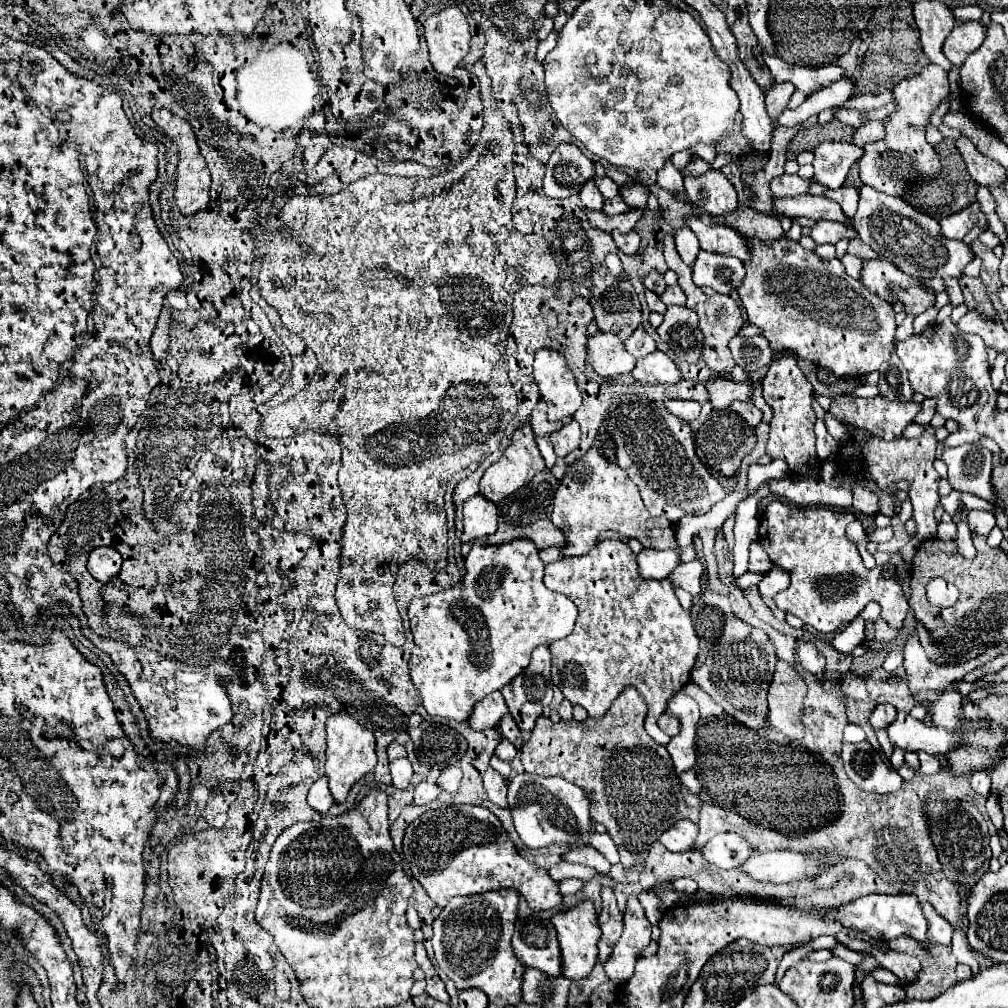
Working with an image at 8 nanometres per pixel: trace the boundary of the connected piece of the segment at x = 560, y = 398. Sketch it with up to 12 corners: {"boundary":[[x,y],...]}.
{"boundary":[[558,349],[534,357],[534,381],[550,421],[582,405],[574,375]]}

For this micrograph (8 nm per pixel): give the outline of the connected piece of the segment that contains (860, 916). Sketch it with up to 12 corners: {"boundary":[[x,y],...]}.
{"boundary":[[866,895],[828,909],[874,939],[912,937],[924,945],[928,921],[916,897]]}

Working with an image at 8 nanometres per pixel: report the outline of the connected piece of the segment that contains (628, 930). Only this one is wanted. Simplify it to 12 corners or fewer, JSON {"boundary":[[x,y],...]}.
{"boundary":[[628,895],[624,933],[604,965],[616,985],[632,977],[652,925],[638,897]]}

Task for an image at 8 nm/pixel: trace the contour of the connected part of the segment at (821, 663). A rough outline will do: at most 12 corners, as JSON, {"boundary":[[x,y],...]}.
{"boundary":[[798,641],[798,661],[824,685],[826,659],[812,643]]}

